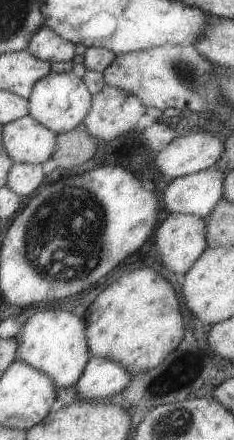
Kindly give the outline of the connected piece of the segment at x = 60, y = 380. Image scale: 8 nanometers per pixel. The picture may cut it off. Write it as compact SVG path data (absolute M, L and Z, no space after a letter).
M50 307L33 314L26 320L23 334L17 338L17 342L19 350L16 360L45 372L58 390L76 385L92 357L87 345L87 324L83 317L79 318L73 313L72 308Z

